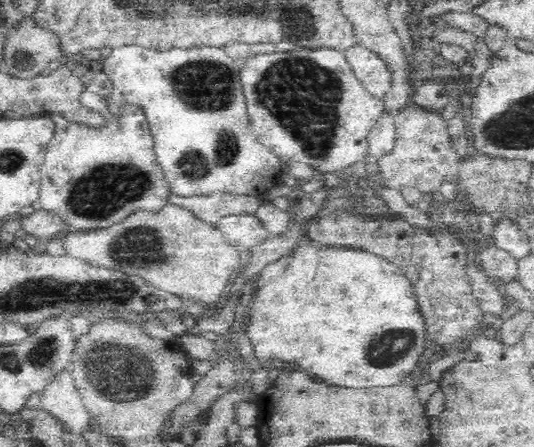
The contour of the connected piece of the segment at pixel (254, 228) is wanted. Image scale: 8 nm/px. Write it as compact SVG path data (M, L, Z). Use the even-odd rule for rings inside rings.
M229 215L219 219L218 229L231 246L253 248L271 237L256 215Z

